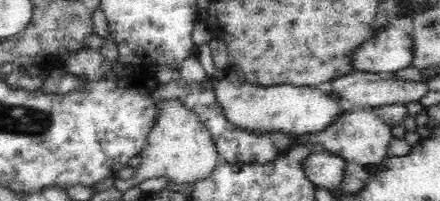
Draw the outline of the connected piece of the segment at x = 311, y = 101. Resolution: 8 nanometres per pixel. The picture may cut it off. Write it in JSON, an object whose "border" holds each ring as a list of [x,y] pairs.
{"border":[[[209,43],[196,48],[195,55],[202,63],[207,78],[213,85],[214,94],[221,102],[226,120],[240,126],[242,130],[274,131],[282,130],[286,134],[302,134],[303,136],[323,131],[330,123],[336,122],[344,112],[340,107],[341,98],[333,91],[326,92],[312,89],[310,86],[292,86],[290,84],[276,86],[256,86],[238,77],[234,71],[218,70],[213,63]]]}

